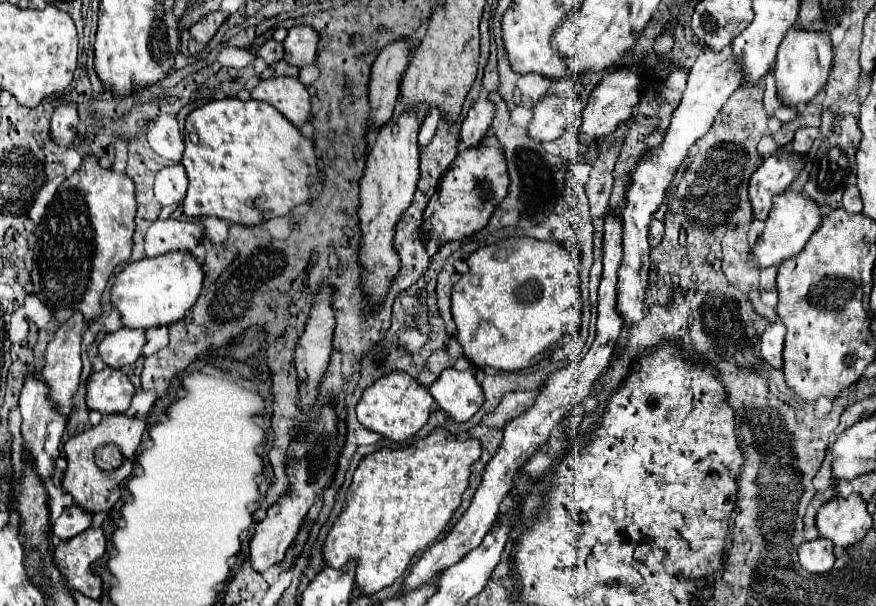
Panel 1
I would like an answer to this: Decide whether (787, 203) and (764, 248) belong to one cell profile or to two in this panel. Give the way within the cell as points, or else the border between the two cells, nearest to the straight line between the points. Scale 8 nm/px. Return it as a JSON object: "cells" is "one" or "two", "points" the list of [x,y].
{"cells":"one","points":[[785,229]]}

